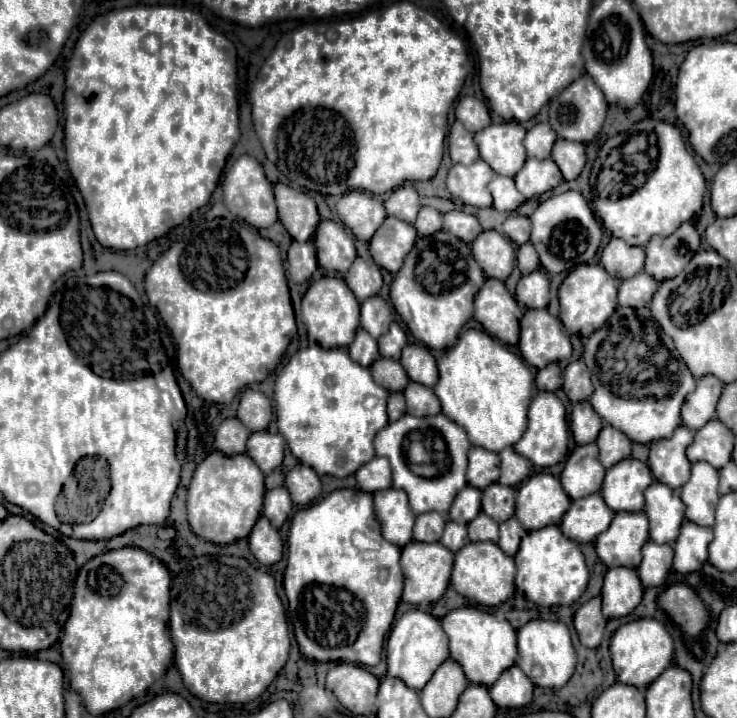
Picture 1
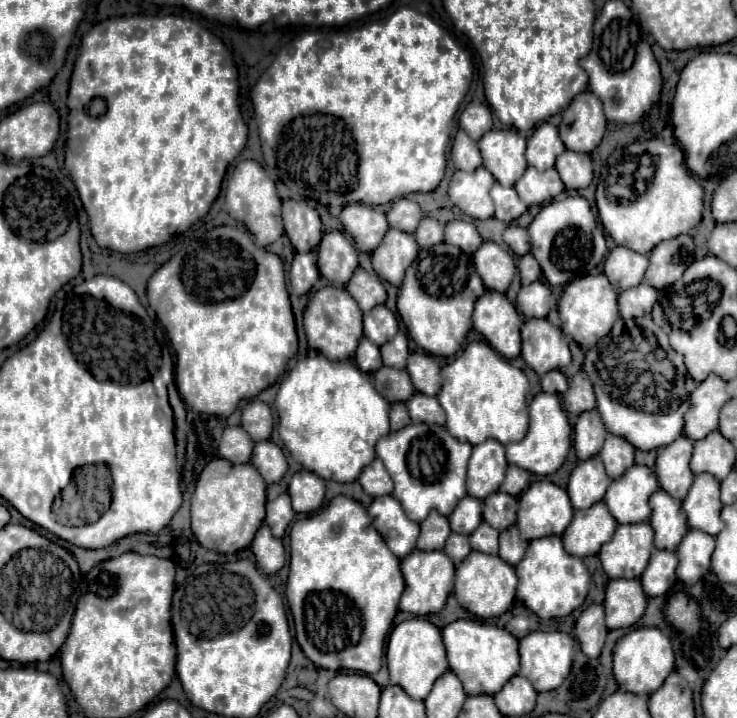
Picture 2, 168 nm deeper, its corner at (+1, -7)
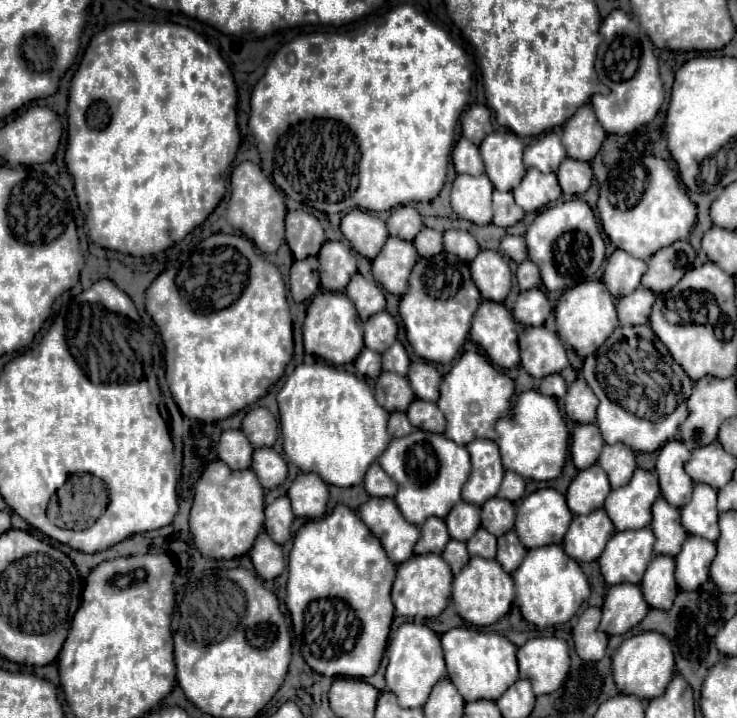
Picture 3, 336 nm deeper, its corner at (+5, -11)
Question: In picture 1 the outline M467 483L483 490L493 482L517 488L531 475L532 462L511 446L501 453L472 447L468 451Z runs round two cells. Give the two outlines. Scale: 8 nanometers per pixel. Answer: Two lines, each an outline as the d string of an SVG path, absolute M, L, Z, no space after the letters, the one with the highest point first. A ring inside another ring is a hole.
M511 446L498 453L500 458L500 478L498 483L506 487L517 488L531 475L532 462L521 456Z
M472 447L468 451L467 483L483 490L500 478L500 458L498 453L485 448Z

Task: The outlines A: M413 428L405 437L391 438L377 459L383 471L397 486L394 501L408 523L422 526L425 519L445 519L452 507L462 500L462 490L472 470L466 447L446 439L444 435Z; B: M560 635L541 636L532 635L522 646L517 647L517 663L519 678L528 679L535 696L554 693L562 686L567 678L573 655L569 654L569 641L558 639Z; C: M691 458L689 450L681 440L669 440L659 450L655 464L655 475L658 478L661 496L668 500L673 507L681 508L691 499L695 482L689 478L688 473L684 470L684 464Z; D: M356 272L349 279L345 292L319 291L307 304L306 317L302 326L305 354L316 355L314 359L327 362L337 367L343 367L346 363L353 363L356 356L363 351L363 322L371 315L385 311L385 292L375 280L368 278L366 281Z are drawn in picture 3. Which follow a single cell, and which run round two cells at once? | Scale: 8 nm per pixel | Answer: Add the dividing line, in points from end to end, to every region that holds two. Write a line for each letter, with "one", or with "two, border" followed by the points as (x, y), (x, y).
A: one
B: one
C: one
D: two, border (345, 292), (344, 294), (351, 301), (356, 313), (363, 321)

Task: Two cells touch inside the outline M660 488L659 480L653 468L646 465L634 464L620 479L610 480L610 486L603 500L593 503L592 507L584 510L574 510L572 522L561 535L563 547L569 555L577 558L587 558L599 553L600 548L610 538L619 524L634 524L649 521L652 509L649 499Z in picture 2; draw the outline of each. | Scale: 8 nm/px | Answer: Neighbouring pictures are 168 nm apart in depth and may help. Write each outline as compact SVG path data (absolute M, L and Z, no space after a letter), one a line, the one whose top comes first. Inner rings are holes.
M634 464L620 479L610 480L603 502L618 524L649 521L652 509L649 499L660 488L653 468Z
M603 500L588 509L574 510L572 522L561 535L563 547L577 558L597 555L618 525Z

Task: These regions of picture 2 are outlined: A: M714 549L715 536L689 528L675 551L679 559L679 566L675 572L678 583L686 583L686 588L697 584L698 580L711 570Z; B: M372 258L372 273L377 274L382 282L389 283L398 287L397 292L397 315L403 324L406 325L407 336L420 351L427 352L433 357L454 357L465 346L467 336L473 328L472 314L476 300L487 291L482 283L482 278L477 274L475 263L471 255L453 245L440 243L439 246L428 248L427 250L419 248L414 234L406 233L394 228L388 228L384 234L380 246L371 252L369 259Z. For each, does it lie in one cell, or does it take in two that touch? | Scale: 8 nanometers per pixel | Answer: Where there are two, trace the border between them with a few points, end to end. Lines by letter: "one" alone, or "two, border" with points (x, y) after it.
A: one
B: two, border (419, 248), (415, 258), (404, 273), (400, 287)

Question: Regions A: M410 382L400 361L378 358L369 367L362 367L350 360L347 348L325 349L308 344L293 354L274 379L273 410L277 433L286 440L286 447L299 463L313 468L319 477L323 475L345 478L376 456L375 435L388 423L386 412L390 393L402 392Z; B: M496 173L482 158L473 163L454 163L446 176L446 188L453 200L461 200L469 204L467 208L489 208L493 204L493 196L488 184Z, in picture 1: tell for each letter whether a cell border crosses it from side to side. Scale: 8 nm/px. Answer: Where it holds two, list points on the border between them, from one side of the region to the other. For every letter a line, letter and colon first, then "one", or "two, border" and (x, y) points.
A: two, border (369, 367), (372, 379), (389, 393)
B: one

